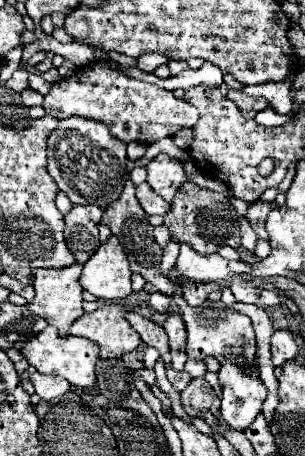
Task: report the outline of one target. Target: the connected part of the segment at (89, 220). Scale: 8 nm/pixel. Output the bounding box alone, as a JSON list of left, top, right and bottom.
[64,205,102,263]

